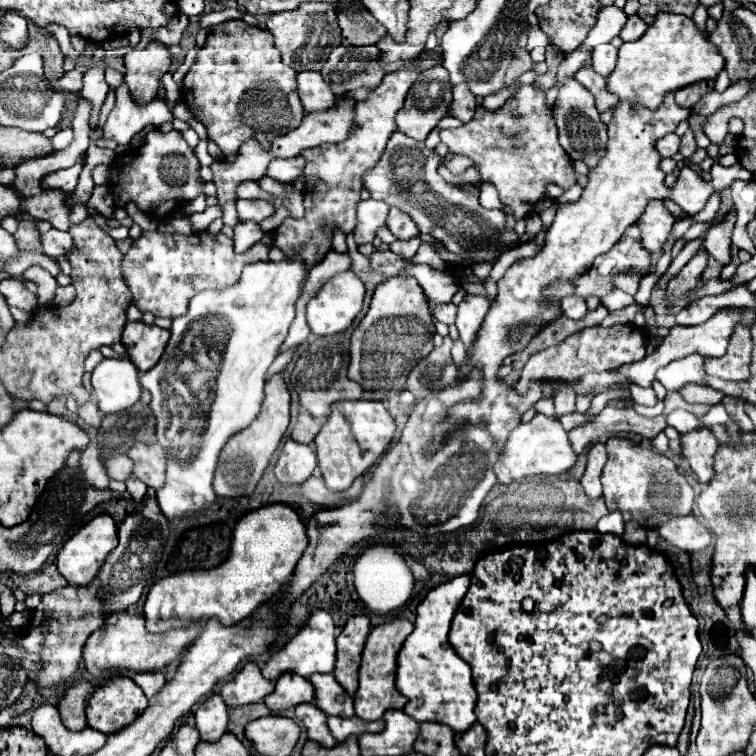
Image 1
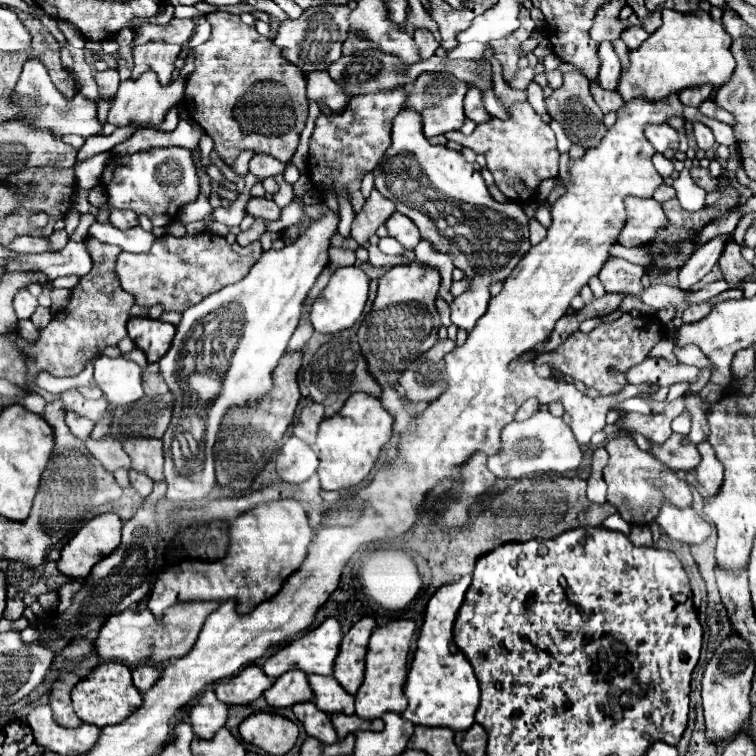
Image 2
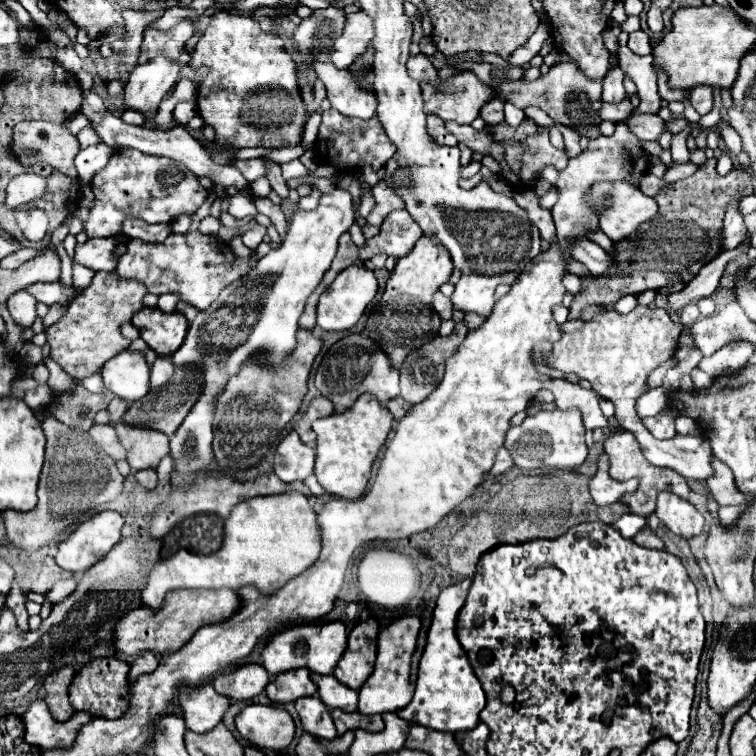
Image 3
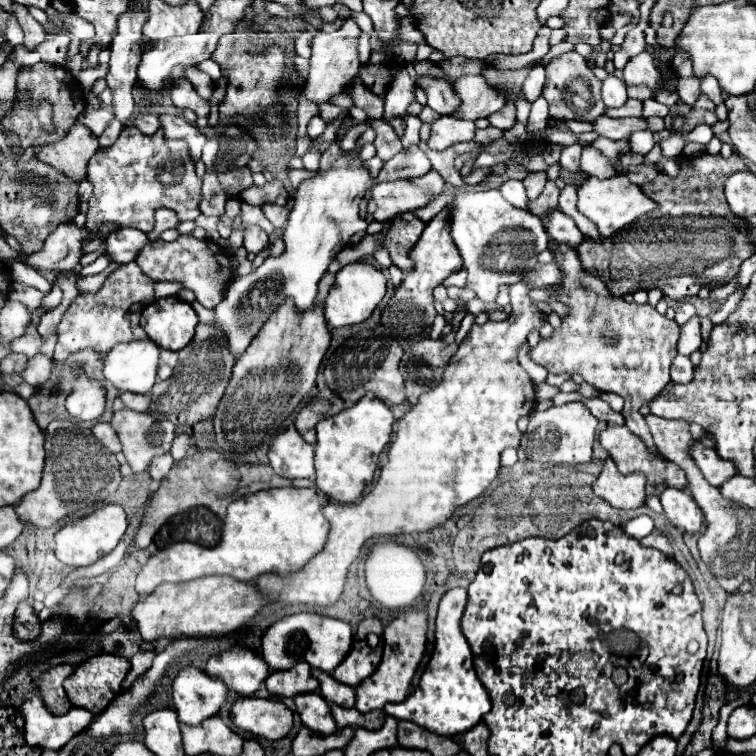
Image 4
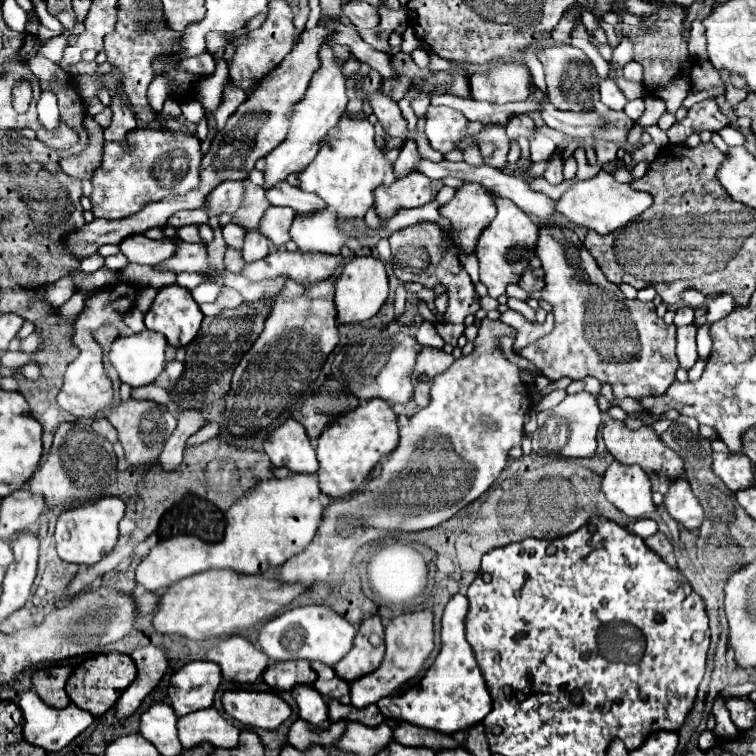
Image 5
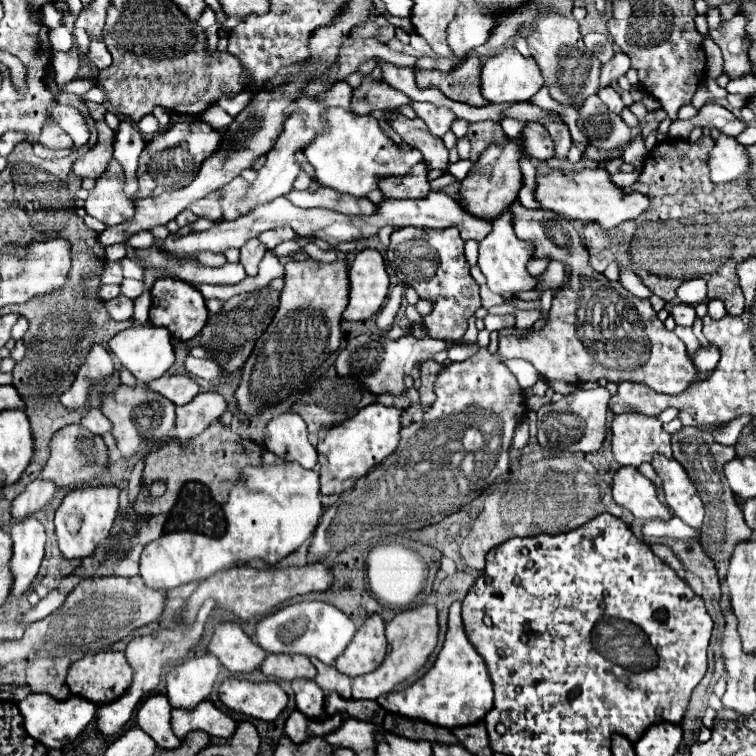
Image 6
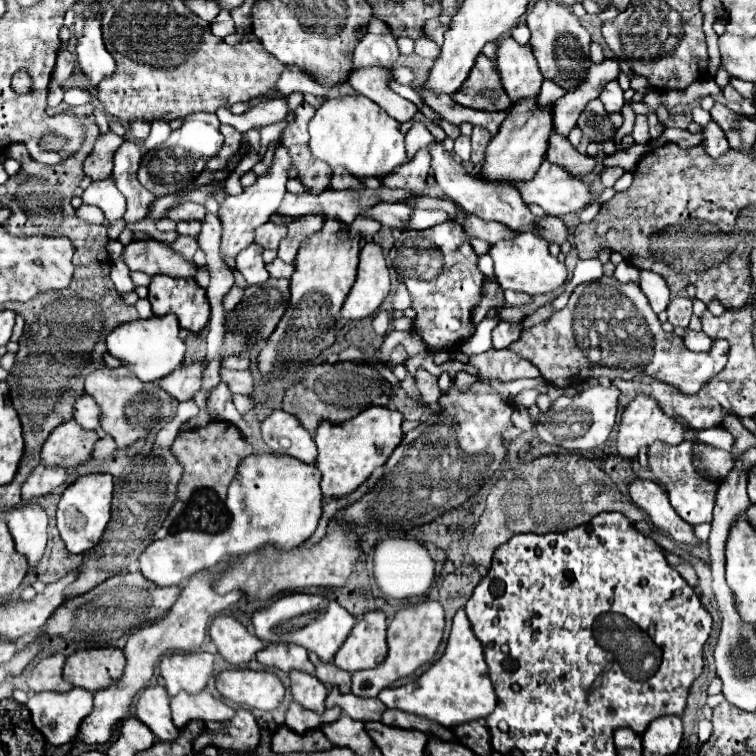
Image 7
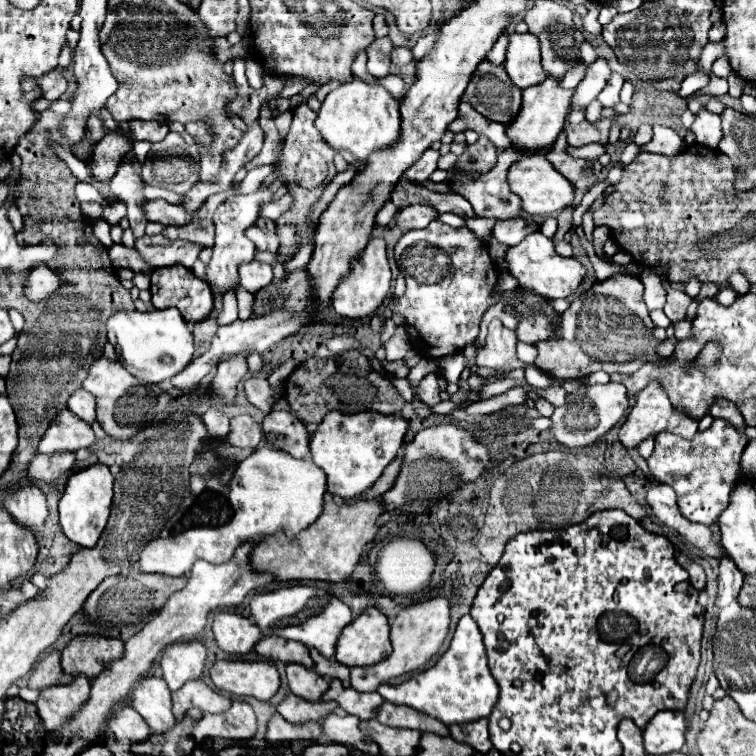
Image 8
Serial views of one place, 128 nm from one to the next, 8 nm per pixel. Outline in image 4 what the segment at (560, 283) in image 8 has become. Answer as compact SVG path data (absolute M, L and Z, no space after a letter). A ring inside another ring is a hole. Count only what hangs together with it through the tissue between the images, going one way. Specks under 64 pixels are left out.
M498 190L458 194L452 200L450 208L452 208L450 210L450 214L452 214L450 232L464 258L464 268L468 270L468 288L474 290L478 294L478 298L484 302L494 302L498 296L498 288L502 284L514 284L514 282L524 280L528 270L536 268L536 264L538 264L536 256L548 248L548 234L546 234L540 218L526 210L512 206L508 200L502 198L502 194Z

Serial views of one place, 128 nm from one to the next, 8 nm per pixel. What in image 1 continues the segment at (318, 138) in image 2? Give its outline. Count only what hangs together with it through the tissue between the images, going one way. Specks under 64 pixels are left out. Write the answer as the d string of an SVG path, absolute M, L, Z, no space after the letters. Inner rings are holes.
M406 64L402 70L384 76L382 84L368 94L366 100L356 104L356 116L354 126L350 130L350 138L338 144L320 144L316 148L306 148L302 152L304 158L308 158L308 164L304 168L306 182L310 184L304 192L304 206L306 214L300 220L284 220L280 228L274 230L276 246L286 254L294 256L300 254L308 268L318 264L332 248L332 226L338 226L342 232L352 232L356 226L356 206L360 202L360 190L362 190L362 174L370 168L374 168L384 154L386 142L396 130L394 116L402 108L404 98L410 90L410 86L416 82L420 70L418 64ZM318 182L334 182L332 196L328 194L326 186L320 186Z

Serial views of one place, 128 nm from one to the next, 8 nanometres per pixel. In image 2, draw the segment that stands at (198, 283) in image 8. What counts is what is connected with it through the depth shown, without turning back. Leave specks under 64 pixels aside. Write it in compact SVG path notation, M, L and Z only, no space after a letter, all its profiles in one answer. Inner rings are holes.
M134 316L128 322L128 336L146 352L148 362L158 362L168 352L174 334L176 326L148 316Z

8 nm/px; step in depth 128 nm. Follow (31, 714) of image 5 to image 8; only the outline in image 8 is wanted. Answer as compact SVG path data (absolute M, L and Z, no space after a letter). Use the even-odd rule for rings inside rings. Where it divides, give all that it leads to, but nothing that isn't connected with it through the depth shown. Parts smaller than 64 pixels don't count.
M76 676L70 684L48 686L40 692L36 702L38 716L48 730L56 730L66 724L72 714L88 700L90 680L86 676Z

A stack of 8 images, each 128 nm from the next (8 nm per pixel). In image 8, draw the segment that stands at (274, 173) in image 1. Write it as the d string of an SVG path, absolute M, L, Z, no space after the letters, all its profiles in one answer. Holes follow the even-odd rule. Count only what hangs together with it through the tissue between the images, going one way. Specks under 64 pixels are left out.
M166 200L146 202L144 204L144 216L148 222L158 222L164 226L184 226L192 218L192 214L188 214L182 206L170 204Z

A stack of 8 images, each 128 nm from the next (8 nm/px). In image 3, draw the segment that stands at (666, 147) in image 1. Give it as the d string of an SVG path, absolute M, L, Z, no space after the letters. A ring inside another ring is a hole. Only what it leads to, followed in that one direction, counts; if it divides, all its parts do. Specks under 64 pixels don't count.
M630 116L628 120L628 128L632 128L632 132L640 138L640 140L658 140L658 136L662 132L666 132L662 118L656 116Z

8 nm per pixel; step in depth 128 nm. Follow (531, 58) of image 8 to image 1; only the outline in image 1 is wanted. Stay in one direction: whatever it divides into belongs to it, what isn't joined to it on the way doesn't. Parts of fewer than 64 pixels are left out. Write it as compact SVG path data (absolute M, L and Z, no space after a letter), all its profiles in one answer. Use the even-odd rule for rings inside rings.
M434 66L422 72L420 78L426 78L426 88L416 84L408 92L404 108L396 114L396 124L406 136L426 140L430 130L448 114L452 84L448 84L448 70L444 66Z

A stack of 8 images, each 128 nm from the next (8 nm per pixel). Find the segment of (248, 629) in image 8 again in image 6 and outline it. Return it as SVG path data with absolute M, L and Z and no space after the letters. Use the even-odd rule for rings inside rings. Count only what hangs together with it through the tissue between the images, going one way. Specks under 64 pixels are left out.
M220 622L214 628L208 652L212 652L232 674L258 670L266 658L266 652L252 642L236 622Z

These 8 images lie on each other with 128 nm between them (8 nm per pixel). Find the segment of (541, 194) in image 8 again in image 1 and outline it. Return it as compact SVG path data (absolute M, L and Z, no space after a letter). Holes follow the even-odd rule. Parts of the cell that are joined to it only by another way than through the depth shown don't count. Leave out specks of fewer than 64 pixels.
M650 200L644 214L640 216L640 220L636 222L636 226L640 228L640 244L648 250L648 252L662 252L662 246L674 226L676 218L664 208L664 204L660 200Z

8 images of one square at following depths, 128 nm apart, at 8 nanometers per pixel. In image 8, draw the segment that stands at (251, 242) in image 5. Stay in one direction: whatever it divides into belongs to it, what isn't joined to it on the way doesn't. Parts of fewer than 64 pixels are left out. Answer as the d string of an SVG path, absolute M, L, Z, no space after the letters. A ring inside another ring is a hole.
M256 260L250 264L242 264L238 272L240 272L240 286L252 294L268 286L272 280L272 266L256 262Z

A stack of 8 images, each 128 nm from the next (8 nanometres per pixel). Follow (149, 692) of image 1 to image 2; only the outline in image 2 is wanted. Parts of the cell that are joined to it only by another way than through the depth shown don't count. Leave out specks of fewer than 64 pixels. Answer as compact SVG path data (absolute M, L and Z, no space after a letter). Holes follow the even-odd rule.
M138 664L132 670L132 676L134 676L134 686L140 692L146 692L160 678L160 670L156 666L152 666L152 664Z

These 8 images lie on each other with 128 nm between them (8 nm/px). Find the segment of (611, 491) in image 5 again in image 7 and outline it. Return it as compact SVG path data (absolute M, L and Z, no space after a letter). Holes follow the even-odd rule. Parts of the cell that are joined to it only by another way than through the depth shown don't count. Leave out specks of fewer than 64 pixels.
M636 478L628 484L628 492L632 496L632 502L650 516L654 526L668 532L676 542L700 546L700 540L694 536L694 526L680 520L680 516L668 502L668 494L660 484Z

